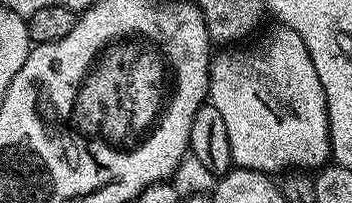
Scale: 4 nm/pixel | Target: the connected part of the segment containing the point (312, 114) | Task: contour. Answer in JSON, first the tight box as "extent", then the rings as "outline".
{"extent":[208,26,331,174],"outline":[[[274,26],[274,29],[259,42],[255,48],[242,48],[246,46],[230,46],[222,53],[215,55],[210,62],[210,90],[208,93],[209,103],[220,110],[220,118],[224,118],[224,130],[228,130],[228,147],[232,149],[232,158],[235,165],[247,168],[253,172],[267,174],[285,173],[287,170],[318,170],[331,159],[330,135],[328,134],[328,106],[324,98],[324,86],[320,86],[320,78],[316,74],[316,66],[312,66],[312,54],[308,54],[308,46],[300,39],[296,30],[285,26]]]}

